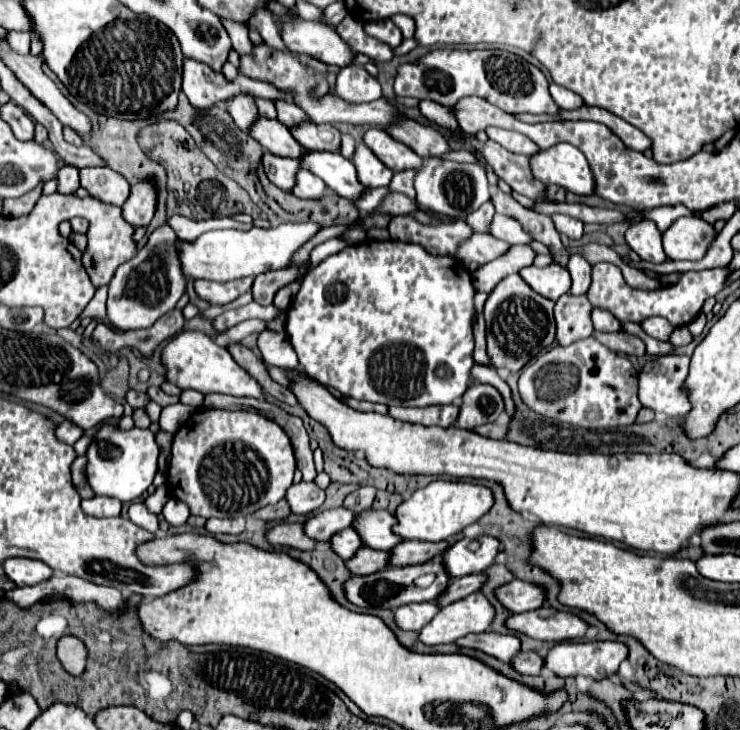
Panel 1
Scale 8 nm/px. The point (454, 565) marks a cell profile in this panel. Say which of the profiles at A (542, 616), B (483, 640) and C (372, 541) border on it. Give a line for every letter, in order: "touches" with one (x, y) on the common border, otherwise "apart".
A: apart
B: apart
C: apart

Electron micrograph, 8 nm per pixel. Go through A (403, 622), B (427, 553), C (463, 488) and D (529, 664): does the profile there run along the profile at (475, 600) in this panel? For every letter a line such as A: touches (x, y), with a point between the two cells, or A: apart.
A: touches (429, 620)
B: apart
C: apart
D: apart

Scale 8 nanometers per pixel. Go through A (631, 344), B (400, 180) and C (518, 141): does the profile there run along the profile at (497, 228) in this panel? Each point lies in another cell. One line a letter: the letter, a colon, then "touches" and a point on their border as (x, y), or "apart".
A: apart
B: apart
C: apart

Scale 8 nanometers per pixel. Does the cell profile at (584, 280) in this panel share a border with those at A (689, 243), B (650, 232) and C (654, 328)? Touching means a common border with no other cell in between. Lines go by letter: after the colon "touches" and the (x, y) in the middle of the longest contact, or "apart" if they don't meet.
A: apart
B: apart
C: apart

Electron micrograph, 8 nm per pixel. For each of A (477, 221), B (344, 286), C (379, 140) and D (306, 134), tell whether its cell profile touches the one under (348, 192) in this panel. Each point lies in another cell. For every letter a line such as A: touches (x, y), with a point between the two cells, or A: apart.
A: apart
B: apart
C: apart
D: touches (321, 151)

